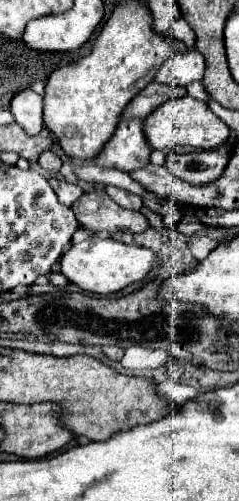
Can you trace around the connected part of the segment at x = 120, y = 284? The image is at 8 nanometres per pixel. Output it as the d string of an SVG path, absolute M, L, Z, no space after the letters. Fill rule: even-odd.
M91 234L87 240L73 244L61 256L59 262L61 262L61 274L65 274L67 280L77 284L79 288L95 294L113 294L127 288L133 282L143 280L157 266L157 256L149 248L117 242L113 238L99 238Z

